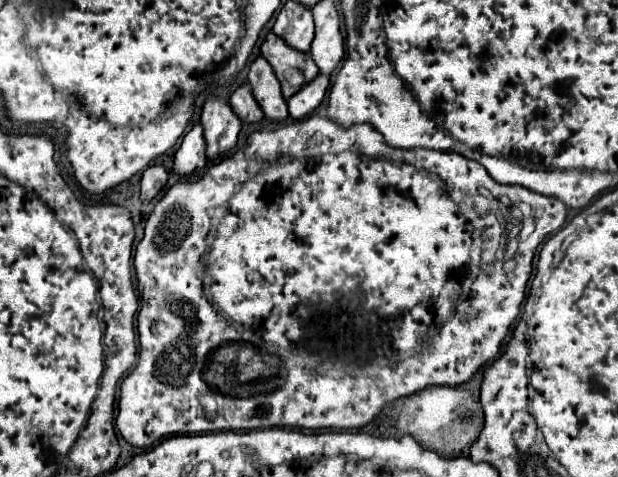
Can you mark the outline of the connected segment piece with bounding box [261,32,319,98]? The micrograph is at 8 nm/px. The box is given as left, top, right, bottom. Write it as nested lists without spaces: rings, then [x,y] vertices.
[[[267,32],[263,44],[261,44],[261,54],[269,60],[269,64],[273,66],[281,86],[283,86],[283,94],[289,98],[293,96],[299,88],[289,84],[287,78],[285,78],[285,70],[289,68],[295,68],[295,70],[301,70],[303,76],[305,76],[305,82],[313,80],[313,76],[319,74],[319,68],[317,64],[313,62],[311,54],[307,52],[299,52],[295,48],[291,48],[285,40],[279,40],[279,36],[275,32]]]

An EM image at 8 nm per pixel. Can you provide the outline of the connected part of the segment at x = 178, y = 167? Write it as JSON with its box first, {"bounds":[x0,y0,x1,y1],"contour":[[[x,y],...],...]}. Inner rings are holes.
{"bounds":[175,122,207,176],"contour":[[[195,122],[193,130],[183,138],[183,144],[175,154],[175,172],[179,172],[181,176],[197,174],[207,164],[205,150],[207,140],[203,136],[203,126],[201,122]]]}

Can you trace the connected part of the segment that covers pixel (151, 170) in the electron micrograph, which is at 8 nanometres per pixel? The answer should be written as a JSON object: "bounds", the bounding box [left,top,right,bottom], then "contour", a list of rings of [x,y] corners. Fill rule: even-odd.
{"bounds":[141,166,167,202],"contour":[[[149,166],[145,172],[143,172],[143,178],[141,178],[141,198],[143,202],[149,202],[153,200],[167,184],[167,168],[165,166]]]}

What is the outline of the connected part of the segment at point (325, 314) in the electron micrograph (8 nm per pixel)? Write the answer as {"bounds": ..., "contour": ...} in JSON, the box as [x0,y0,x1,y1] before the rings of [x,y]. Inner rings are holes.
{"bounds":[115,114,567,448],"contour":[[[311,114],[311,116],[307,116],[307,118],[303,118],[303,120],[291,120],[291,122],[269,122],[269,124],[265,124],[265,126],[263,126],[263,128],[259,128],[259,130],[257,130],[257,132],[253,132],[253,134],[251,134],[251,136],[249,136],[249,138],[247,138],[247,140],[245,140],[245,144],[243,144],[243,148],[239,148],[239,150],[237,150],[237,152],[235,152],[235,154],[229,154],[229,156],[225,156],[225,158],[223,158],[223,160],[219,160],[219,162],[217,162],[217,164],[213,164],[213,166],[209,166],[209,168],[207,168],[207,170],[205,170],[205,172],[203,172],[203,174],[201,174],[201,178],[199,178],[199,180],[195,180],[195,178],[185,178],[185,180],[179,180],[179,182],[177,182],[177,184],[173,184],[173,186],[171,186],[171,188],[169,188],[169,190],[167,190],[167,192],[165,192],[165,196],[163,196],[163,198],[161,198],[161,200],[159,200],[159,202],[157,202],[157,206],[155,206],[155,208],[153,208],[153,212],[151,212],[151,214],[149,214],[149,218],[147,218],[147,224],[145,224],[145,236],[143,236],[143,240],[141,240],[141,242],[139,242],[139,246],[137,246],[137,252],[135,252],[135,272],[137,272],[137,282],[139,282],[139,294],[141,294],[141,310],[139,310],[139,328],[137,328],[137,330],[139,330],[139,344],[141,344],[141,350],[139,350],[139,362],[137,362],[137,366],[135,366],[135,368],[133,368],[133,374],[131,374],[131,372],[129,372],[129,376],[127,376],[127,378],[125,378],[125,380],[123,380],[123,384],[121,384],[121,398],[119,398],[119,412],[117,412],[117,420],[115,420],[115,426],[117,426],[117,430],[119,430],[119,434],[121,434],[121,436],[123,436],[123,438],[125,438],[125,440],[127,440],[127,442],[129,442],[129,444],[131,444],[131,446],[137,446],[137,448],[151,448],[151,446],[153,446],[153,444],[157,444],[157,442],[159,442],[159,440],[163,440],[163,438],[167,438],[167,436],[177,436],[177,432],[179,432],[179,434],[191,434],[191,432],[221,432],[221,430],[259,430],[259,428],[271,428],[271,426],[297,426],[297,428],[315,428],[315,430],[317,430],[317,428],[341,428],[341,430],[343,430],[343,428],[361,428],[361,426],[365,426],[365,424],[369,424],[369,422],[373,422],[373,420],[375,420],[375,418],[377,418],[377,416],[379,416],[379,414],[381,414],[381,410],[383,410],[383,406],[385,406],[385,404],[391,404],[391,402],[395,402],[395,400],[399,400],[399,398],[403,398],[403,396],[409,396],[409,394],[413,394],[413,392],[419,392],[419,390],[421,390],[421,388],[427,388],[427,386],[435,386],[435,384],[445,384],[445,386],[459,386],[459,384],[463,384],[463,382],[469,382],[469,380],[471,380],[471,378],[473,378],[473,374],[475,374],[475,372],[477,372],[477,370],[479,370],[479,368],[481,368],[481,366],[485,366],[485,364],[487,364],[487,362],[489,362],[489,360],[493,360],[493,358],[495,358],[495,356],[497,356],[497,354],[499,354],[499,348],[501,348],[501,344],[503,344],[503,340],[505,340],[505,336],[507,336],[507,332],[509,332],[509,328],[511,328],[511,324],[513,324],[513,322],[515,322],[515,318],[517,318],[517,316],[519,316],[519,306],[521,306],[521,302],[523,302],[523,298],[525,298],[525,286],[527,286],[527,280],[529,280],[529,276],[531,276],[531,264],[533,264],[533,254],[535,254],[535,250],[537,250],[537,246],[539,246],[539,244],[541,244],[541,242],[543,242],[543,240],[545,240],[545,238],[547,238],[547,236],[549,236],[549,234],[553,234],[553,232],[557,232],[557,230],[559,230],[559,228],[561,228],[561,226],[563,226],[563,224],[565,224],[565,218],[567,218],[567,206],[565,206],[565,204],[563,204],[563,202],[561,202],[561,200],[557,200],[557,198],[553,198],[553,196],[541,196],[541,194],[535,194],[535,192],[531,192],[531,190],[527,190],[527,188],[521,188],[521,186],[513,186],[513,184],[499,184],[499,182],[495,182],[495,180],[493,180],[493,178],[491,178],[491,176],[489,176],[489,174],[487,174],[487,170],[485,170],[485,168],[483,168],[483,166],[481,166],[481,164],[479,164],[479,162],[475,162],[475,160],[469,160],[469,158],[465,158],[465,156],[461,156],[461,154],[451,154],[451,152],[433,152],[433,150],[425,150],[425,148],[415,148],[415,150],[399,150],[399,148],[391,148],[391,146],[387,146],[387,144],[385,144],[385,142],[383,142],[383,136],[381,136],[381,134],[379,134],[379,132],[377,132],[377,130],[375,130],[375,128],[373,128],[373,126],[371,126],[371,124],[355,124],[355,126],[349,126],[349,128],[343,128],[343,126],[339,126],[339,124],[337,124],[337,122],[333,122],[333,120],[329,120],[329,118],[327,118],[327,116],[319,116],[319,114]],[[319,134],[327,134],[327,142],[317,142],[317,140],[319,140]],[[451,182],[453,182],[453,184],[477,184],[477,186],[479,186],[479,184],[481,184],[481,186],[483,186],[483,188],[489,188],[489,190],[491,190],[491,194],[493,194],[493,196],[495,196],[495,198],[497,198],[497,196],[501,196],[501,194],[503,194],[503,196],[507,196],[507,198],[509,198],[509,200],[511,200],[511,202],[513,202],[513,204],[517,204],[517,202],[525,202],[525,204],[529,204],[529,206],[531,206],[531,208],[533,208],[533,216],[535,216],[535,230],[533,230],[533,240],[529,240],[529,244],[525,244],[525,240],[523,240],[523,242],[521,242],[521,244],[519,244],[519,254],[515,254],[515,260],[517,260],[517,266],[515,266],[515,270],[513,270],[513,271],[510,271],[510,272],[505,272],[505,271],[504,271],[504,270],[503,270],[503,268],[502,268],[502,266],[501,266],[501,268],[499,268],[499,266],[491,266],[491,268],[490,268],[490,270],[489,270],[489,271],[488,271],[488,272],[487,272],[487,273],[486,273],[486,274],[487,274],[487,277],[488,277],[488,280],[485,280],[485,278],[483,278],[483,276],[479,276],[479,278],[477,278],[477,282],[475,282],[475,281],[474,281],[474,282],[473,282],[473,284],[472,284],[472,286],[471,286],[471,296],[469,296],[469,298],[467,298],[467,300],[465,300],[465,298],[463,298],[463,292],[461,292],[461,278],[465,278],[465,274],[467,274],[467,264],[469,264],[469,254],[471,254],[471,244],[473,244],[473,240],[471,240],[471,230],[473,230],[473,224],[471,224],[471,222],[469,222],[469,220],[467,220],[467,218],[465,218],[465,216],[463,216],[463,214],[461,214],[461,210],[459,210],[459,208],[457,208],[457,202],[455,202],[455,200],[453,200],[453,198],[451,198],[451,196],[449,196],[449,194],[447,194],[447,192],[445,192],[445,184],[451,184]],[[219,204],[227,204],[227,210],[229,210],[229,214],[227,214],[227,216],[225,216],[225,218],[221,218],[221,222],[219,222],[219,226],[217,226],[217,234],[215,234],[215,238],[213,238],[213,240],[211,240],[211,244],[209,244],[209,246],[207,246],[207,244],[205,244],[205,238],[207,238],[207,232],[209,232],[209,220],[207,220],[207,218],[209,218],[209,216],[207,216],[207,208],[215,208],[215,206],[219,206]],[[203,268],[207,268],[207,276],[209,276],[209,292],[207,292],[207,294],[205,294],[205,290],[203,290],[203,274],[205,274],[205,270],[203,270]],[[217,310],[221,310],[221,312],[223,312],[223,314],[225,314],[225,316],[227,316],[227,318],[229,318],[229,320],[223,320],[223,318],[221,318],[221,314],[219,314],[219,312],[217,312]],[[251,344],[253,344],[253,346],[257,346],[257,348],[261,348],[261,350],[263,350],[263,352],[269,352],[269,354],[275,354],[275,356],[281,356],[281,358],[283,358],[283,360],[287,360],[287,358],[293,358],[293,360],[305,360],[305,369],[304,369],[304,368],[301,368],[301,367],[298,367],[298,366],[297,366],[297,365],[296,365],[296,364],[291,364],[291,366],[292,366],[292,367],[290,367],[290,368],[289,368],[289,370],[288,370],[288,371],[289,371],[289,372],[288,372],[288,374],[287,374],[287,370],[285,370],[285,366],[283,366],[283,364],[279,364],[279,368],[273,368],[273,366],[269,366],[269,364],[265,364],[265,362],[263,362],[263,360],[261,360],[261,356],[259,356],[259,354],[257,354],[257,352],[255,352],[255,348],[253,348],[253,346],[251,346]],[[211,350],[215,350],[215,352],[213,352],[213,354],[211,354],[211,356],[209,356],[209,364],[207,364],[207,370],[205,370],[205,382],[207,382],[207,384],[209,384],[209,386],[211,386],[211,390],[213,390],[213,392],[219,392],[219,394],[225,394],[225,396],[235,396],[235,398],[231,398],[231,400],[223,400],[223,398],[221,398],[221,400],[203,400],[203,396],[207,396],[207,394],[211,394],[211,390],[209,390],[209,386],[207,386],[207,384],[205,384],[205,382],[203,382],[203,378],[201,378],[201,370],[203,370],[203,366],[205,366],[205,360],[207,360],[207,354],[209,354],[209,352],[211,352]],[[307,359],[317,359],[317,360],[319,360],[319,362],[316,362],[316,363],[315,363],[315,362],[310,362],[310,368],[307,368],[307,367],[306,367],[306,360],[307,360]],[[313,376],[315,376],[315,386],[311,386],[311,388],[307,388],[307,402],[241,402],[241,398],[247,398],[247,396],[255,396],[255,394],[263,394],[263,392],[273,392],[273,390],[279,390],[279,388],[283,388],[283,386],[285,386],[285,389],[290,389],[290,390],[291,390],[291,391],[290,391],[290,392],[291,392],[291,394],[293,394],[293,396],[297,396],[297,392],[301,392],[301,388],[305,388],[305,380],[309,380],[309,378],[313,378]]]}

